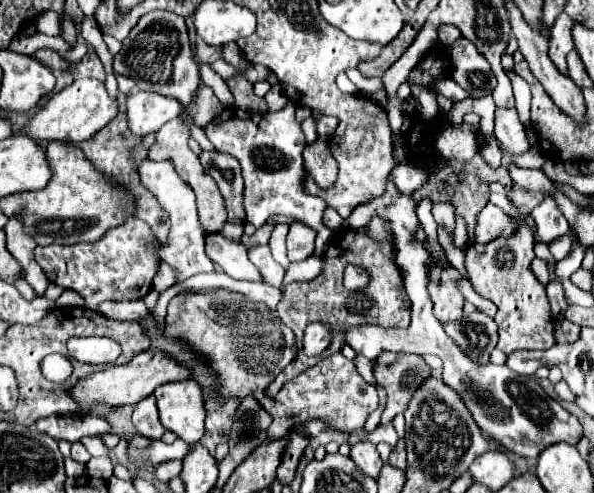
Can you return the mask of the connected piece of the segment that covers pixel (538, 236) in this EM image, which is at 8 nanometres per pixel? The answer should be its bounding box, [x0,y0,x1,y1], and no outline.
[532,197,568,243]

